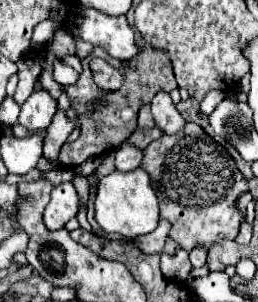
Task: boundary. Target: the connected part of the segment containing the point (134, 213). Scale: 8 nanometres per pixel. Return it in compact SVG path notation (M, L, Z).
M142 168L132 172L112 172L98 184L98 194L94 202L96 220L106 232L116 232L128 240L134 240L142 234L152 232L158 226L158 198L150 184L148 172Z

